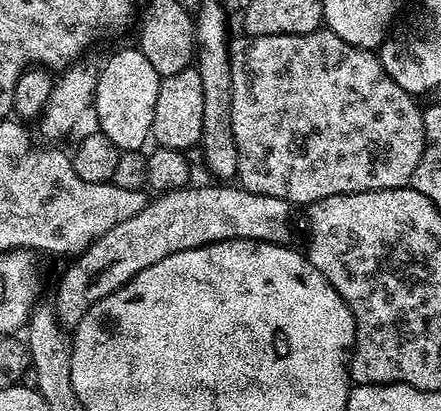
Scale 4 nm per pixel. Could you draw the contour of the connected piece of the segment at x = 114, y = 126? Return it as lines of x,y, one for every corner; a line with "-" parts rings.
125,47
110,57
109,61
102,65
97,78
97,92
93,94
93,107
97,111
97,123
100,134
106,135
117,146
118,151
141,151
144,143
151,139
153,130
153,118
155,117
155,100
159,98
159,85
162,77
155,73
155,69
143,57
143,53
136,47

